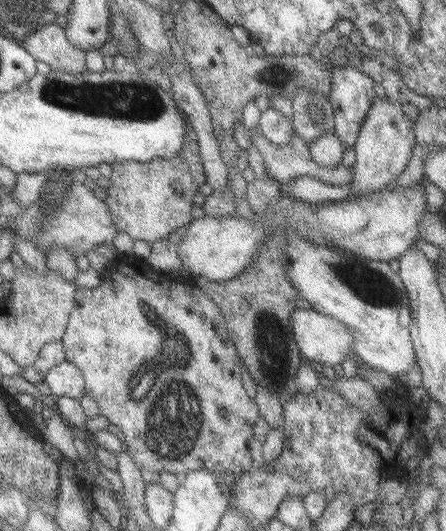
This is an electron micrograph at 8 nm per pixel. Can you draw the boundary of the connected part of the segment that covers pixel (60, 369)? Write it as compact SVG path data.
M66 360L47 370L44 381L54 398L64 396L79 399L85 395L85 380L82 371Z

